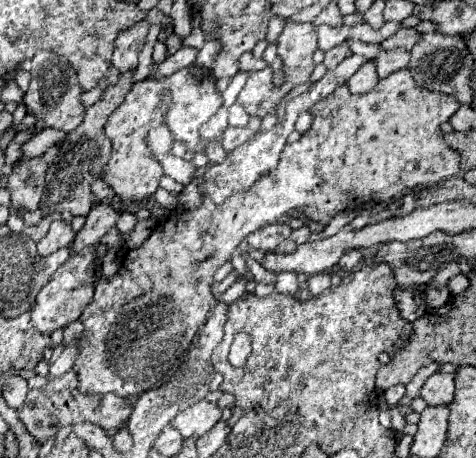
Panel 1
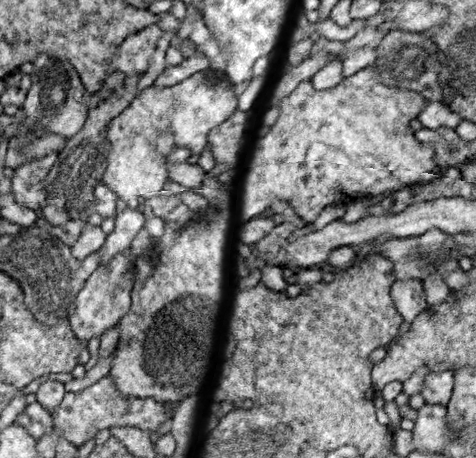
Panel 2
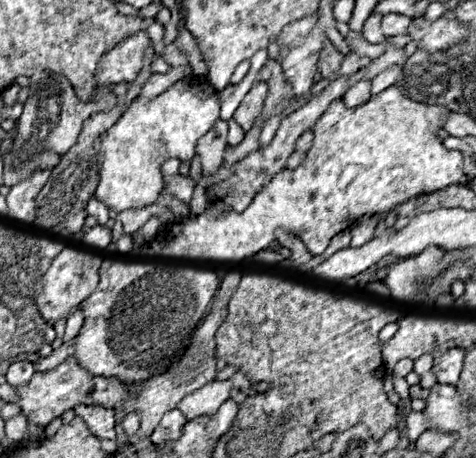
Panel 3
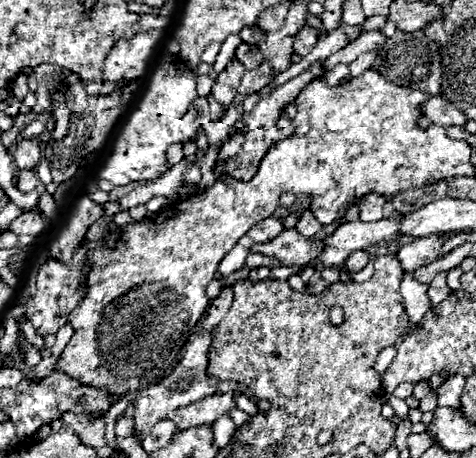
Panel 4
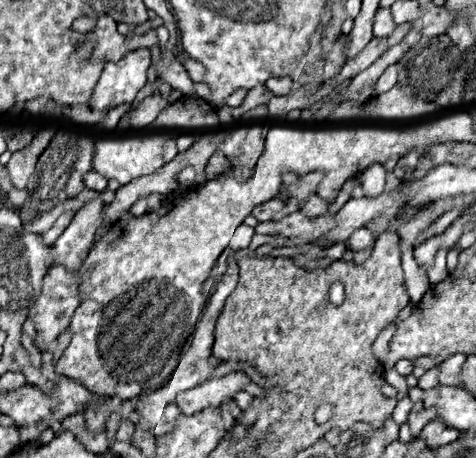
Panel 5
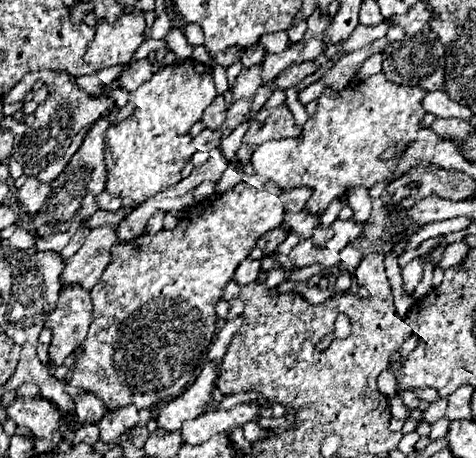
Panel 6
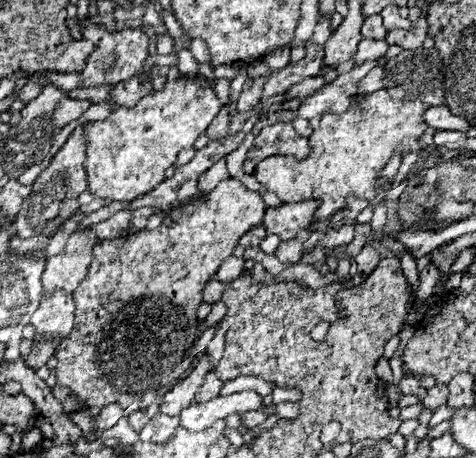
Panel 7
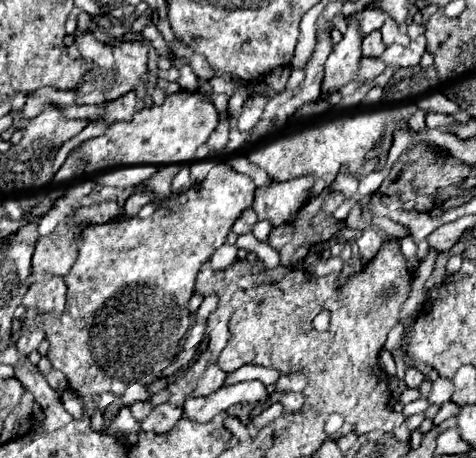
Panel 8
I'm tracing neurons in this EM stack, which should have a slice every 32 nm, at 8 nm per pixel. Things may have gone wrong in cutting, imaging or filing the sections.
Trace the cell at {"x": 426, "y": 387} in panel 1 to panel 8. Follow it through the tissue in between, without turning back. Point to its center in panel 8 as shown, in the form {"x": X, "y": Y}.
{"x": 467, "y": 382}

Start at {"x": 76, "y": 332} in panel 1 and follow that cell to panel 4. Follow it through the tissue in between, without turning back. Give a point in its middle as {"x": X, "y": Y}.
{"x": 64, "y": 335}

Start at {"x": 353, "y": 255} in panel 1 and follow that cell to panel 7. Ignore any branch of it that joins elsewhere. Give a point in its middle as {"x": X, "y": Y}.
{"x": 368, "y": 259}

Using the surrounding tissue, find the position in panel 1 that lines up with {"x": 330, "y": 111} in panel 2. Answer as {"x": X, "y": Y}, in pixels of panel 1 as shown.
{"x": 365, "y": 115}

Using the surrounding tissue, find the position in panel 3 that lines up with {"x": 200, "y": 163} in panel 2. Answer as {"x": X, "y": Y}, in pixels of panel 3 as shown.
{"x": 190, "y": 174}

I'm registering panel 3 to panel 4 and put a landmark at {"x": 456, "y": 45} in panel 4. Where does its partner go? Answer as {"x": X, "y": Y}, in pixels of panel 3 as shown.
{"x": 472, "y": 64}

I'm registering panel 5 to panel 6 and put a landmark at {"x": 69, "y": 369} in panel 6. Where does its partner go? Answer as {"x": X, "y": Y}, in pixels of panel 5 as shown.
{"x": 54, "y": 357}

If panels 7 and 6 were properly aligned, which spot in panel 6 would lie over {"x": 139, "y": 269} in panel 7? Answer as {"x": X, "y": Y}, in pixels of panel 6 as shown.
{"x": 157, "y": 269}

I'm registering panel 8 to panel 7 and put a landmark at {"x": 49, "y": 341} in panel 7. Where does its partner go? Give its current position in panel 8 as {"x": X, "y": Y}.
{"x": 40, "y": 323}

